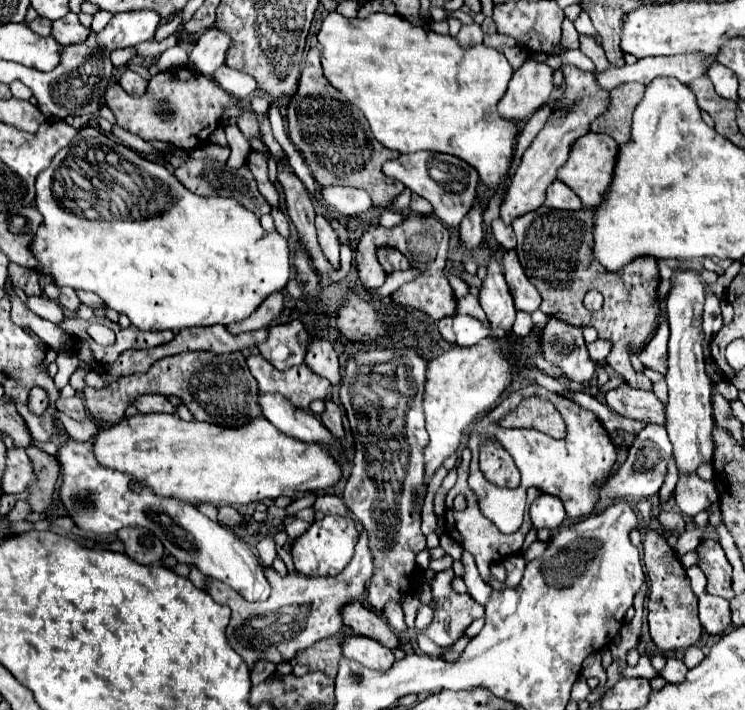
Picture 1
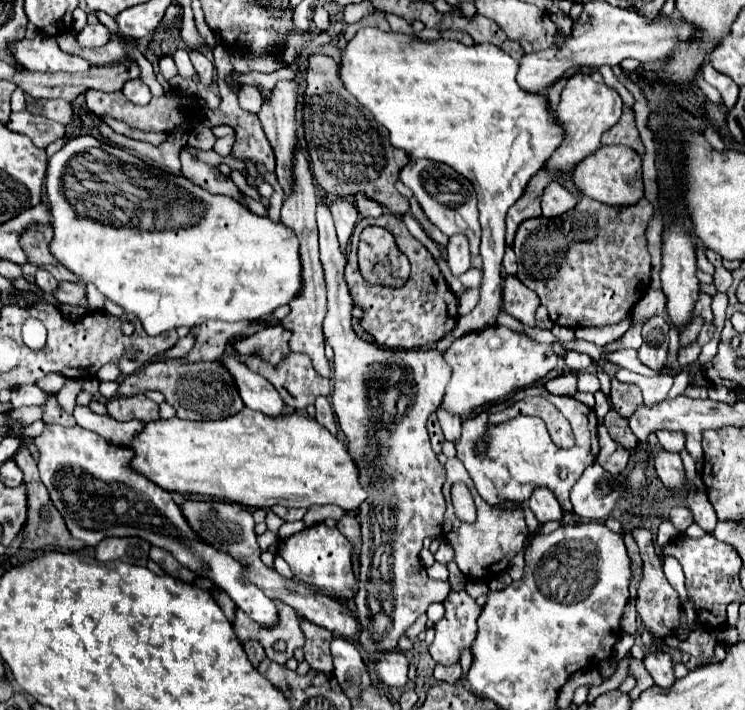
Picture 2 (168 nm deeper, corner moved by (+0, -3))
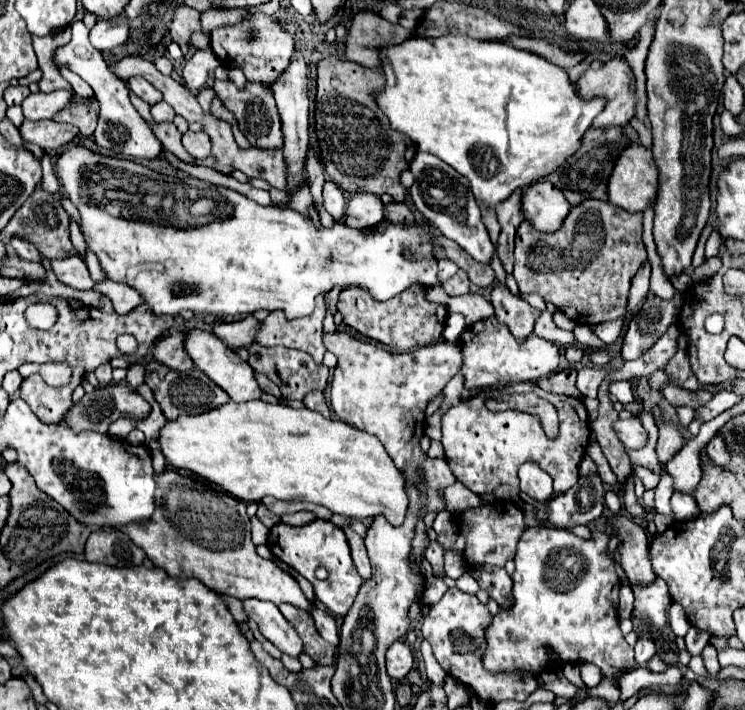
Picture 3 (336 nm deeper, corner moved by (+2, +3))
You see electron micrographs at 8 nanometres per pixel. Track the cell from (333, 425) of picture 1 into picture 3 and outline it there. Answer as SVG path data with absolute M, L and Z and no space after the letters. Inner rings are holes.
M315 390L315 392L309 392L307 396L305 396L305 406L309 408L309 410L315 410L315 412L319 412L321 416L325 416L325 418L329 418L331 416L331 412L329 412L329 406L327 406L327 402L325 402L325 396L323 396L323 392L319 392L319 390Z

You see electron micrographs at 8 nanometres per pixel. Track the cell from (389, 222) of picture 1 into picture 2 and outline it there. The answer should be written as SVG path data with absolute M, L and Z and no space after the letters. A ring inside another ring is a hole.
M355 196L355 204L357 204L361 216L373 216L373 218L377 218L383 212L381 204L375 204L375 200L369 200L367 196Z

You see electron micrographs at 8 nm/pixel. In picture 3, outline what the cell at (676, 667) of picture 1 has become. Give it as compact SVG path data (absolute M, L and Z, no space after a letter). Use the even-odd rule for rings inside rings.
M639 638L635 644L635 662L639 668L647 668L647 662L657 654L657 646L651 638Z

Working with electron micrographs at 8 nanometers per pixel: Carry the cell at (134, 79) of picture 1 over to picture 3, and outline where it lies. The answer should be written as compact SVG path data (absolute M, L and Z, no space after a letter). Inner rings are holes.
M133 76L133 78L129 78L127 84L129 84L129 90L131 90L131 92L135 92L141 100L145 100L145 102L151 104L151 106L163 100L161 92L155 90L155 88L153 88L145 78L141 78L141 76Z

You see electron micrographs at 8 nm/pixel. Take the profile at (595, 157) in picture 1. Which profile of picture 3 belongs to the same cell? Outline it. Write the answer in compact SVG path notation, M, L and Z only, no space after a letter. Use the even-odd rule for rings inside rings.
M641 144L627 146L613 166L613 174L607 182L607 198L615 206L621 206L629 212L643 212L649 204L653 204L657 194L657 166L653 162L651 150Z

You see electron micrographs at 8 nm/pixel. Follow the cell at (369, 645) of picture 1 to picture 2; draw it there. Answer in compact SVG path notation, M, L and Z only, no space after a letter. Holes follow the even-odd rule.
M385 652L381 654L381 662L377 662L377 672L381 682L387 686L405 686L407 684L409 660L401 652Z

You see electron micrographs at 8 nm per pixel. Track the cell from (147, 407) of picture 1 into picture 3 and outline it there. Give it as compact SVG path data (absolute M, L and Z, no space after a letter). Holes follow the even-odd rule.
M111 384L105 388L97 388L93 394L85 394L81 398L81 402L73 404L73 408L69 410L69 414L65 416L65 422L69 428L73 428L75 432L83 432L83 430L93 430L93 432L101 432L105 434L109 424L115 422L117 418L131 418L131 420L143 420L147 418L151 412L149 402L133 388L125 386L125 384Z

